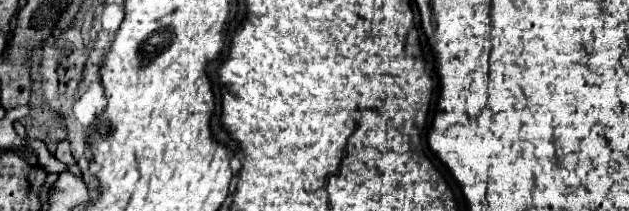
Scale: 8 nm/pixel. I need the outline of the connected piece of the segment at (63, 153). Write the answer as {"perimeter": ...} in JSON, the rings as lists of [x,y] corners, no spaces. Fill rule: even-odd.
{"perimeter":[[[66,140],[58,144],[58,148],[56,148],[56,158],[58,158],[60,162],[64,162],[64,164],[74,164],[74,162],[76,162],[76,160],[72,158],[72,154],[70,154],[70,144],[68,144]]]}

